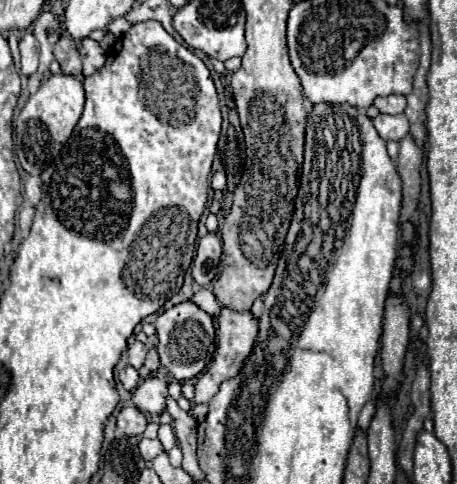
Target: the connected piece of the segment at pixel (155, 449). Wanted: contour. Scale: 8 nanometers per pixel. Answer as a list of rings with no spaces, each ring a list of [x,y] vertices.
[[[140,438],[138,442],[138,448],[140,448],[140,454],[144,460],[154,460],[160,452],[162,452],[162,444],[158,438],[154,440],[148,440],[148,438]]]

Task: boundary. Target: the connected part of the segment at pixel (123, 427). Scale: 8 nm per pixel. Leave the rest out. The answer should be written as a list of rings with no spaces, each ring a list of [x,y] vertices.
[[[134,406],[122,408],[120,414],[116,416],[116,426],[126,436],[142,436],[146,430],[146,422],[148,422],[146,416]]]

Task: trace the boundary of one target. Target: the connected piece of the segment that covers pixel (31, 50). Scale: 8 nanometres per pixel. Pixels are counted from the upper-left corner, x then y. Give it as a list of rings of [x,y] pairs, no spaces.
[[[26,32],[20,40],[20,64],[22,74],[30,76],[38,70],[38,40],[32,32]]]

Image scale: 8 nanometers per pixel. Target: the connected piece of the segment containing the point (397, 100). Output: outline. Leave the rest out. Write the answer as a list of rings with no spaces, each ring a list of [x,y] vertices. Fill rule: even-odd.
[[[398,94],[378,96],[374,100],[374,106],[384,114],[402,114],[406,108],[406,96],[398,96]]]

